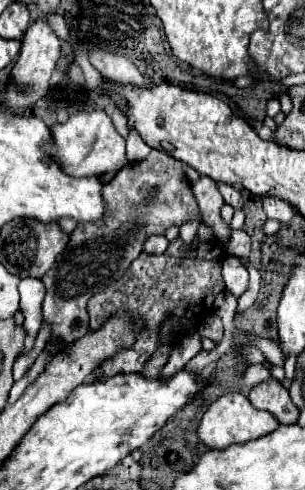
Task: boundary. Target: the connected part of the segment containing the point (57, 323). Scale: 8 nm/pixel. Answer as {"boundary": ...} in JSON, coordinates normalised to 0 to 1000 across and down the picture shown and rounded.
{"boundary":[[[498,306],[479,327],[426,331],[341,380],[348,445],[308,457],[256,457],[230,478],[230,494],[184,527],[184,539],[144,559],[151,608],[138,620],[144,661],[170,661],[177,686],[210,690],[216,702],[269,690],[289,678],[282,620],[302,600],[348,592],[413,555],[439,527],[459,522],[466,502],[498,478],[544,478],[557,461],[597,461],[610,449],[656,449],[656,424],[630,380],[610,363],[603,335],[570,327],[551,310]]]}

